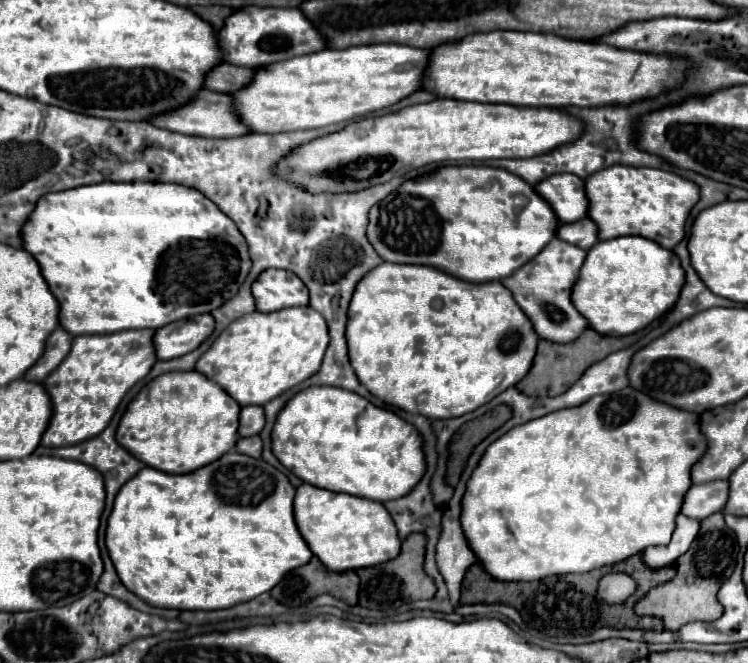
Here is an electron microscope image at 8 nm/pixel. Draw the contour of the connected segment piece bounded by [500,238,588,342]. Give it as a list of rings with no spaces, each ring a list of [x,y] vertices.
[[[554,238],[530,262],[526,262],[508,278],[500,280],[512,292],[522,312],[526,312],[526,316],[532,320],[534,330],[538,332],[540,338],[552,342],[572,342],[588,326],[588,322],[578,314],[578,310],[570,302],[570,288],[578,278],[578,270],[584,258],[586,258],[586,250]]]

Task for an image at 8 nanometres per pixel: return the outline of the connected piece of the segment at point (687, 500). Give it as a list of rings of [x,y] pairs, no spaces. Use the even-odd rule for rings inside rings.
[[[716,480],[692,486],[682,502],[680,512],[688,518],[704,520],[714,512],[720,512],[728,500],[728,480]]]

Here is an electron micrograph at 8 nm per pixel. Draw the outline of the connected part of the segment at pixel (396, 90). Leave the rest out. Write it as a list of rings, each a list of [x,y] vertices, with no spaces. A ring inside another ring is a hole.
[[[370,44],[346,50],[320,50],[294,56],[254,70],[252,80],[232,92],[238,118],[256,132],[290,132],[320,128],[344,120],[364,118],[370,112],[392,106],[420,90],[428,50],[402,44]]]

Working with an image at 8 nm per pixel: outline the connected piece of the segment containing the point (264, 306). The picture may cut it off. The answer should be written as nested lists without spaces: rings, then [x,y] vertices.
[[[268,268],[252,284],[252,296],[256,300],[256,310],[274,312],[290,306],[306,306],[308,290],[302,280],[288,272]]]

